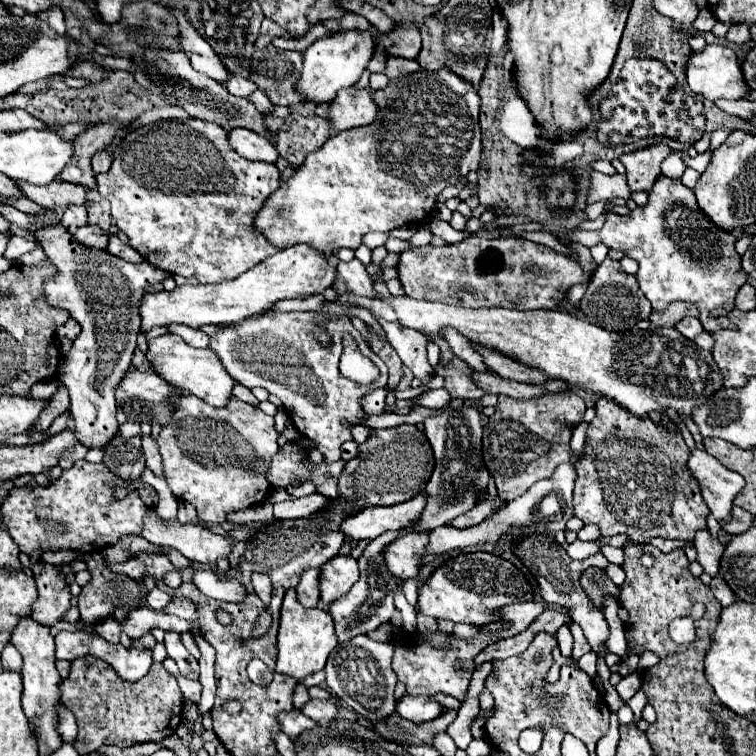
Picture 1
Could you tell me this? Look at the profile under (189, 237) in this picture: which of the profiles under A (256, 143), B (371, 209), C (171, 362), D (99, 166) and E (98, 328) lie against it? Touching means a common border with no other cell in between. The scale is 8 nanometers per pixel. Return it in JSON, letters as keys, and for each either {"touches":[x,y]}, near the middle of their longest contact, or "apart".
{"A":{"touches":[243,156]},"B":{"touches":[262,232]},"C":"apart","D":{"touches":[110,165]},"E":{"touches":[157,267]}}

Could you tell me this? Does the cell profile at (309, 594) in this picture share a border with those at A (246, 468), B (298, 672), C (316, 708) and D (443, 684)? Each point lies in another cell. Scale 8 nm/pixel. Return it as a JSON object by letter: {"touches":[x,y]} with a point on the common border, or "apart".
{"A":"apart","B":{"touches":[300,601]},"C":"apart","D":"apart"}

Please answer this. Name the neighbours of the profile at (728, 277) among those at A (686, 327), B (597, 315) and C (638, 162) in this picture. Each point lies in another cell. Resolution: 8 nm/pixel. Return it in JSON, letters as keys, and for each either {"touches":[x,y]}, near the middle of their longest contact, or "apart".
{"A":{"touches":[700,322]},"B":{"touches":[643,294]},"C":{"touches":[654,183]}}

